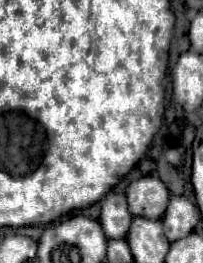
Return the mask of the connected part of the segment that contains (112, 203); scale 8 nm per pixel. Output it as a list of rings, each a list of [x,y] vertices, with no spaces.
[[[108,193],[100,203],[102,203],[100,225],[106,233],[106,237],[108,239],[124,239],[130,229],[130,223],[132,223],[132,215],[126,205],[126,195]]]

